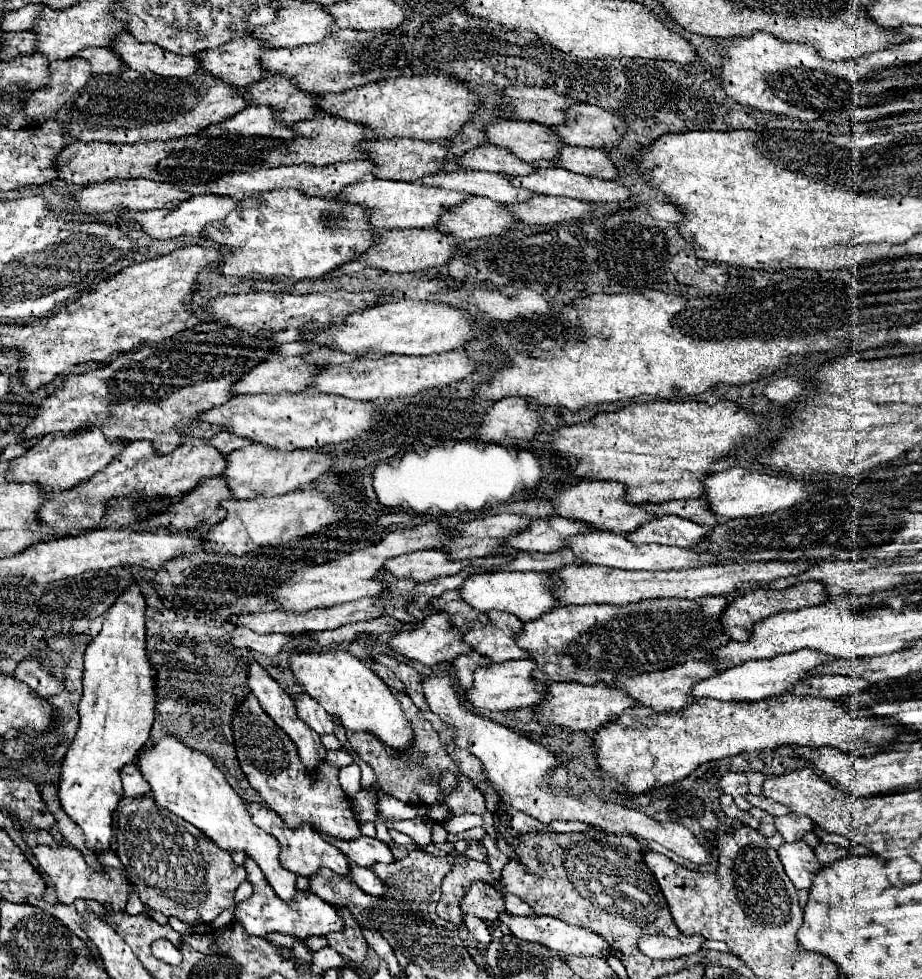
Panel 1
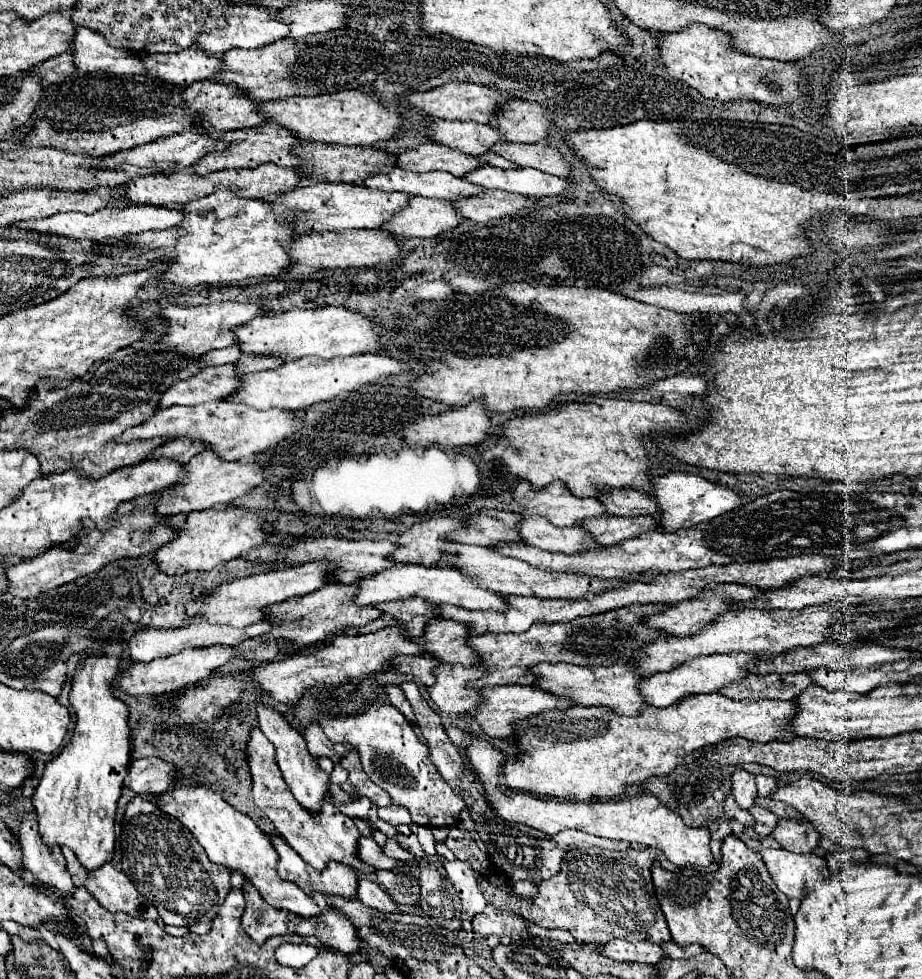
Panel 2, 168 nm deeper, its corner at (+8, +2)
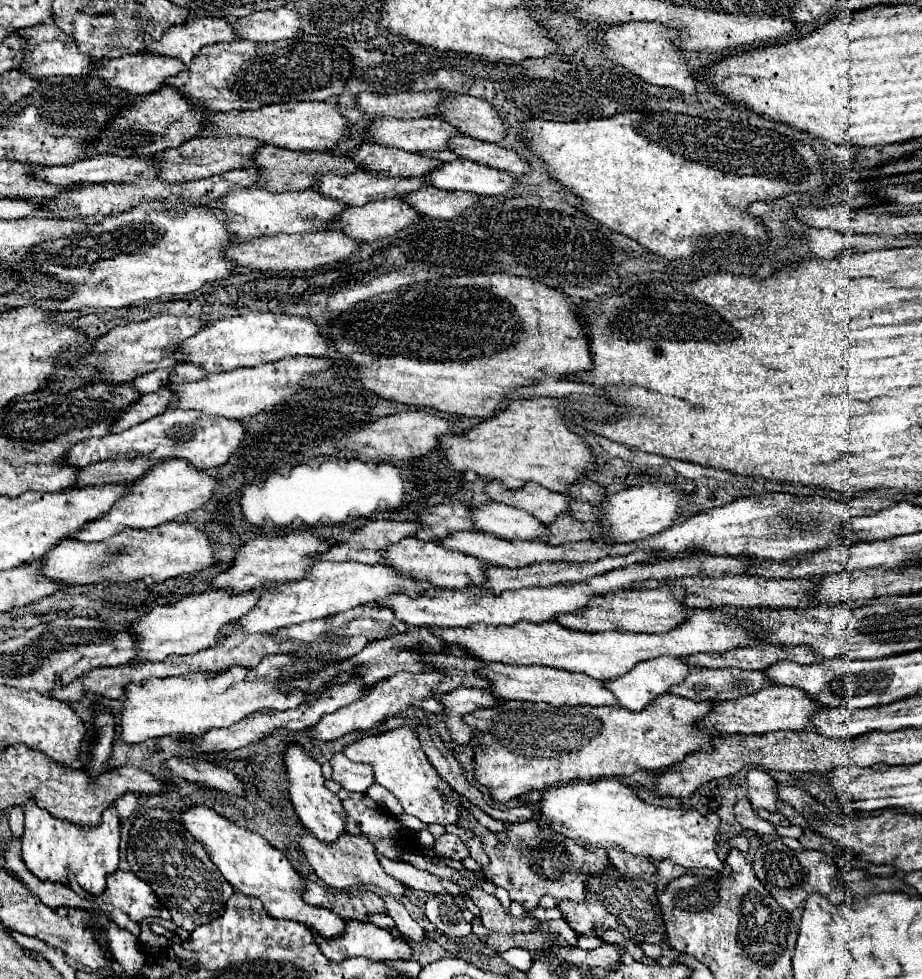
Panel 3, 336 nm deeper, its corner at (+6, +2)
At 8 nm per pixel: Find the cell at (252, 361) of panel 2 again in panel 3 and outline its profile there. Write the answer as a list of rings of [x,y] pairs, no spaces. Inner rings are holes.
[[[180,363],[173,369],[169,381],[173,384],[188,383],[198,381],[207,375],[208,372],[192,363]]]

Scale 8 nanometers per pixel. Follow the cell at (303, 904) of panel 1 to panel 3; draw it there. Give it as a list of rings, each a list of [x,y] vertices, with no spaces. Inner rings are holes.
[[[346,920],[344,932],[334,938],[318,936],[318,932],[312,932],[314,940],[320,944],[320,950],[330,960],[342,962],[348,956],[366,956],[370,960],[382,962],[382,960],[404,960],[412,956],[410,946],[394,938],[388,930],[378,928],[370,922],[360,920]]]

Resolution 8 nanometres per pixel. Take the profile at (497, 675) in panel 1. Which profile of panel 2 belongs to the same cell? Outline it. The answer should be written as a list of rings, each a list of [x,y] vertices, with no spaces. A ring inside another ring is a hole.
[[[438,664],[434,668],[436,684],[428,686],[428,694],[440,712],[446,714],[464,714],[474,710],[480,704],[480,694],[474,688],[468,688],[470,680],[484,676],[484,668],[460,666],[460,664]]]

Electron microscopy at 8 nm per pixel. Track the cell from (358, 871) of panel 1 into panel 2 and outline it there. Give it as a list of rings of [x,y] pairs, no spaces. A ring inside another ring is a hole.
[[[360,880],[360,886],[358,886],[358,900],[368,906],[368,908],[374,908],[374,910],[380,910],[384,914],[398,914],[398,906],[392,902],[392,898],[372,880]]]

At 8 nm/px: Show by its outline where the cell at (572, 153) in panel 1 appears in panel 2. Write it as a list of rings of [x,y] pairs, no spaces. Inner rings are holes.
[[[498,142],[490,152],[500,154],[502,158],[514,162],[516,166],[530,166],[546,174],[554,174],[566,178],[570,172],[568,162],[562,154],[546,144],[512,144],[512,142]]]

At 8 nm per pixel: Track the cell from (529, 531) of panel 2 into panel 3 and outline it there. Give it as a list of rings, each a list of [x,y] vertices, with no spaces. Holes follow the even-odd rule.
[[[506,504],[472,506],[476,528],[480,532],[492,532],[506,540],[546,540],[550,530],[544,522],[520,508],[508,508]]]

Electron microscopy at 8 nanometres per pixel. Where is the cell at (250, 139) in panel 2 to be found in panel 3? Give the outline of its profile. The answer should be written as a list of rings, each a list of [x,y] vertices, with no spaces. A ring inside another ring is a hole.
[[[196,136],[182,146],[174,150],[164,150],[154,156],[156,162],[160,162],[162,172],[160,180],[164,182],[188,182],[188,180],[198,180],[198,178],[208,178],[212,174],[222,174],[234,168],[252,168],[254,166],[254,156],[256,148],[260,148],[262,142],[256,138],[248,136]]]

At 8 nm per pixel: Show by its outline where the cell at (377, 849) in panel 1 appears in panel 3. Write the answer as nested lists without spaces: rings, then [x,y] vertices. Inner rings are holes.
[[[378,854],[380,864],[386,868],[386,872],[390,876],[394,876],[396,880],[400,880],[404,886],[414,888],[414,890],[422,890],[422,892],[430,892],[430,894],[458,894],[458,886],[450,880],[440,880],[438,876],[426,872],[426,870],[418,870],[416,866],[412,866],[410,862],[402,862],[402,860],[390,860],[382,854]]]

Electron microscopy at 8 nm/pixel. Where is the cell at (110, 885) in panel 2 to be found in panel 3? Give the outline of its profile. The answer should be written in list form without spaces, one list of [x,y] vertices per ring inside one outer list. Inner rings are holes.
[[[116,870],[116,872],[108,874],[106,876],[106,890],[96,897],[80,887],[72,872],[68,872],[68,882],[70,882],[70,888],[79,896],[104,900],[106,904],[112,904],[118,910],[126,912],[130,916],[130,920],[134,920],[134,922],[144,922],[148,918],[158,917],[164,920],[171,919],[168,909],[160,904],[160,900],[152,892],[152,888],[148,888],[148,884],[144,884],[132,872]]]

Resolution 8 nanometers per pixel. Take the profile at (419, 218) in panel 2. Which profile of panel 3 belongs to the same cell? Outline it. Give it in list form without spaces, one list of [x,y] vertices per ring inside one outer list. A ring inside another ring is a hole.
[[[380,200],[380,202],[348,208],[348,212],[344,212],[342,216],[342,224],[336,228],[342,228],[342,232],[348,232],[348,236],[356,236],[360,242],[374,242],[380,238],[390,238],[396,232],[418,224],[422,218],[424,216],[418,214],[406,200]]]

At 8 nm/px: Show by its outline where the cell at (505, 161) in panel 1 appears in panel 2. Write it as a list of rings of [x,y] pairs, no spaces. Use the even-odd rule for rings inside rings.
[[[424,142],[416,148],[406,148],[396,156],[396,166],[402,166],[412,172],[430,172],[430,170],[442,170],[450,172],[454,176],[464,176],[466,172],[484,166],[474,156],[468,156],[464,152],[456,152],[452,148]]]

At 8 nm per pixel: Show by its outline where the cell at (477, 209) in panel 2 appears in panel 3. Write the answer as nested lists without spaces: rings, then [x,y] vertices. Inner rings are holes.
[[[434,186],[422,188],[412,196],[402,196],[408,200],[418,212],[424,212],[426,218],[440,218],[440,220],[454,220],[466,208],[474,206],[482,196],[472,192],[444,192]]]

